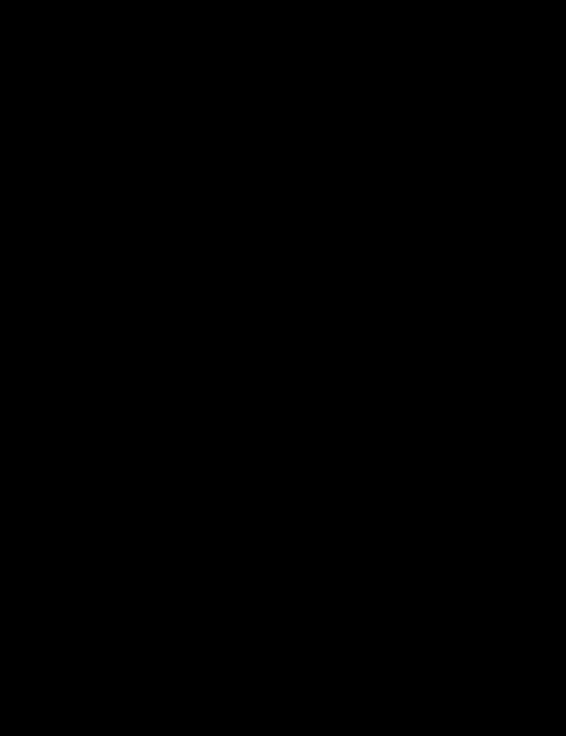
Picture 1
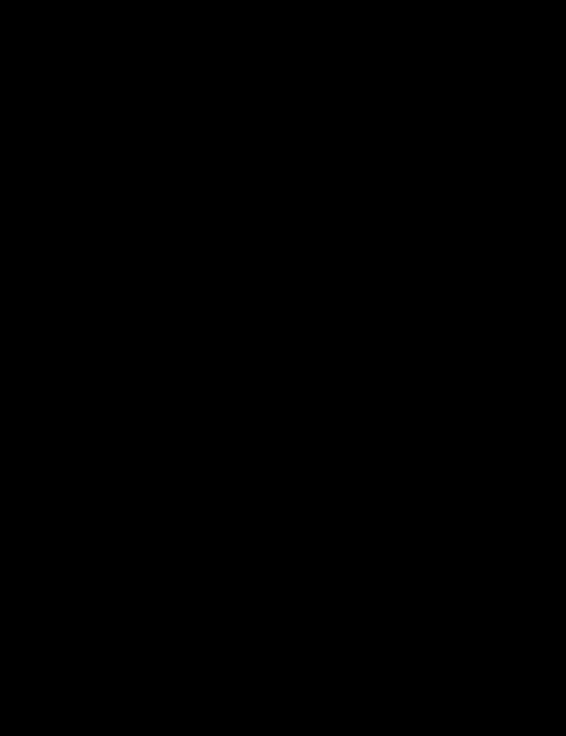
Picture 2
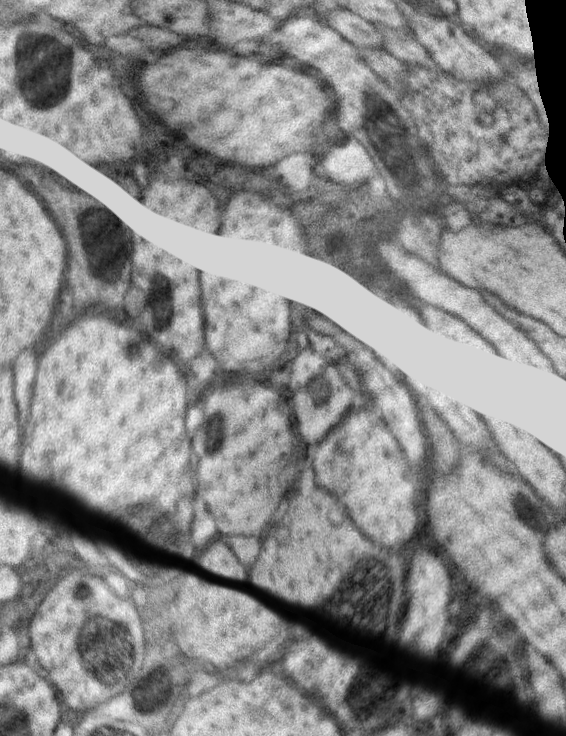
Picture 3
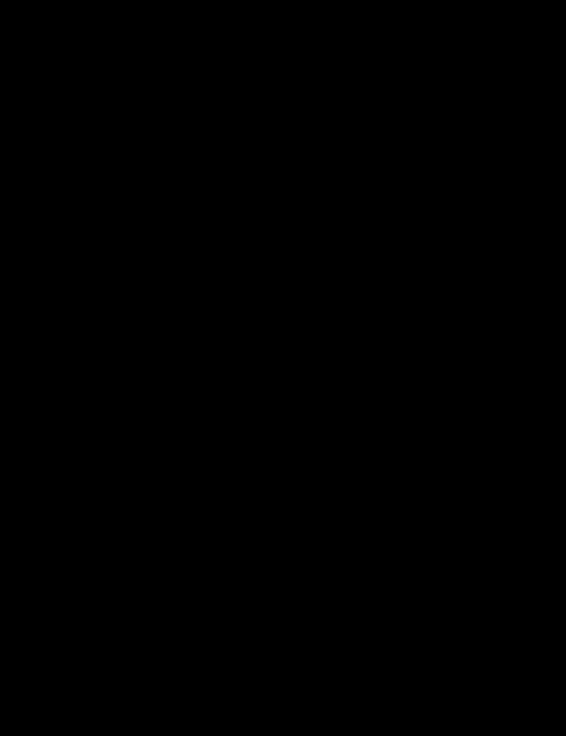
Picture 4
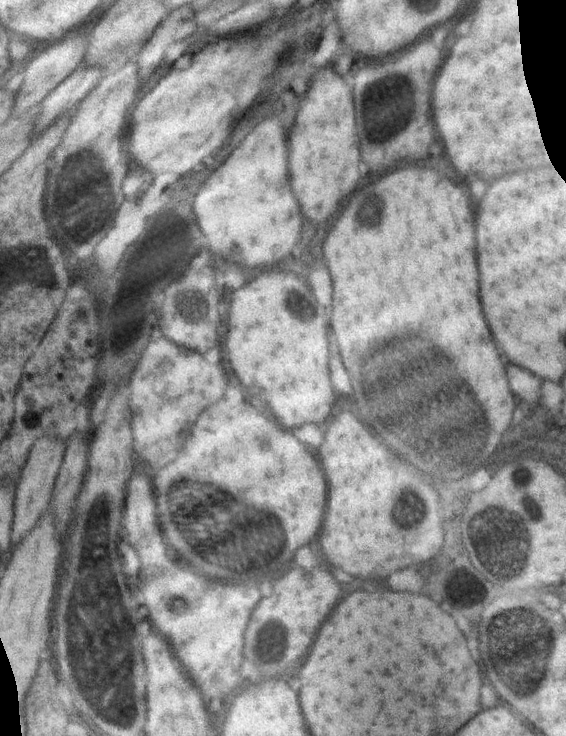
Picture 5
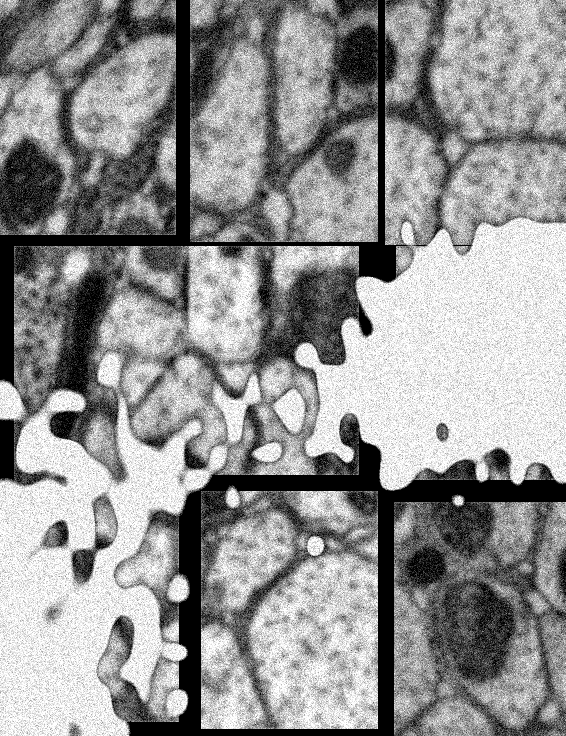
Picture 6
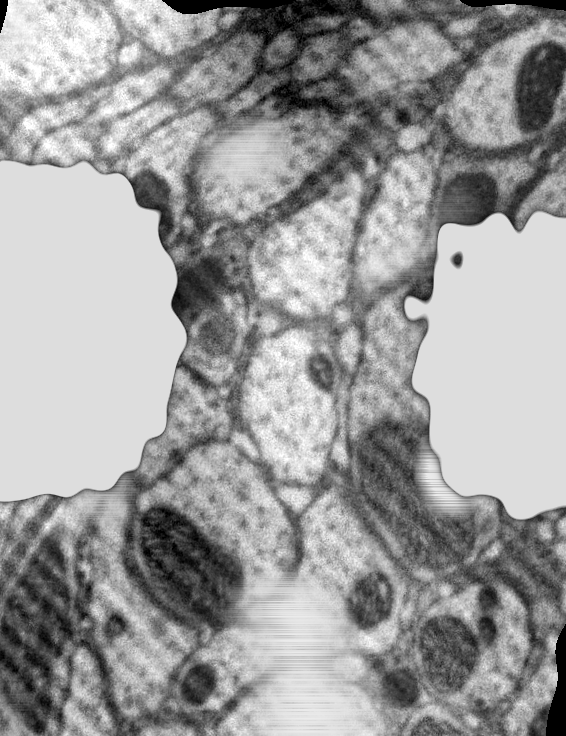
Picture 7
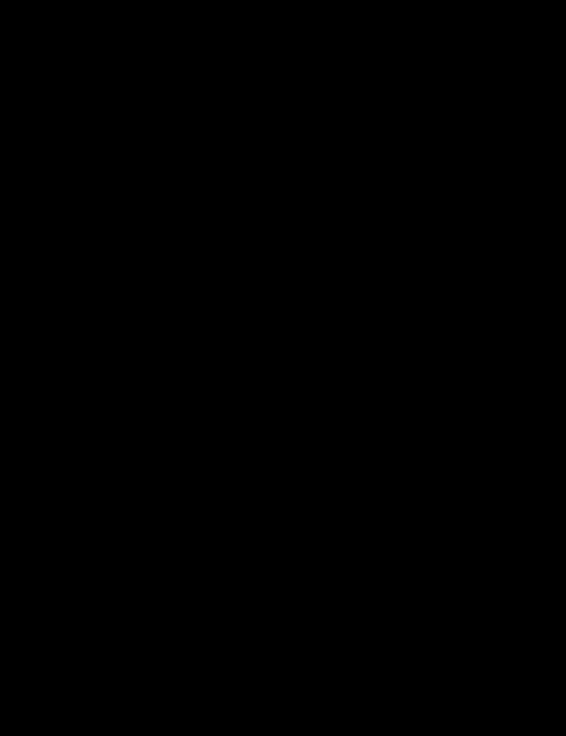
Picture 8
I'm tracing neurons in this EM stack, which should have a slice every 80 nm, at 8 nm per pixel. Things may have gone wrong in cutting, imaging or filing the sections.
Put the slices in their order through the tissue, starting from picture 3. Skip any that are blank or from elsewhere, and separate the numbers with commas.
3, 5, 7, 6

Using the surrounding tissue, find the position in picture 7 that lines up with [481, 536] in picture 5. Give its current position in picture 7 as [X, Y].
[428, 650]

